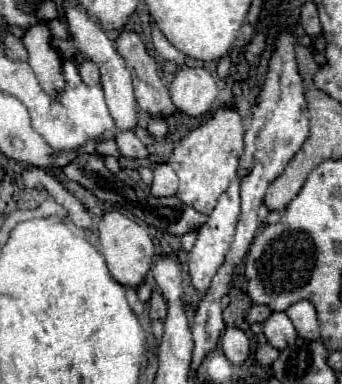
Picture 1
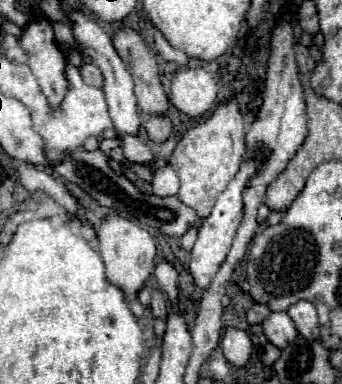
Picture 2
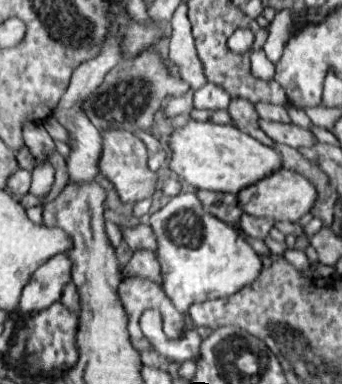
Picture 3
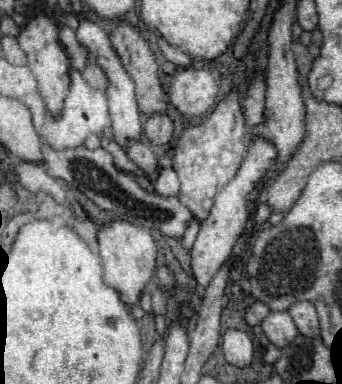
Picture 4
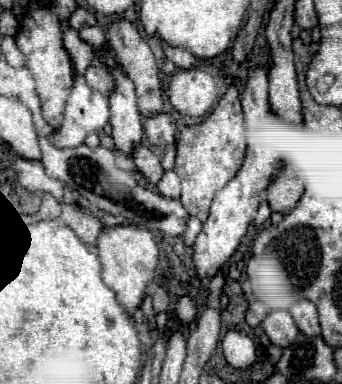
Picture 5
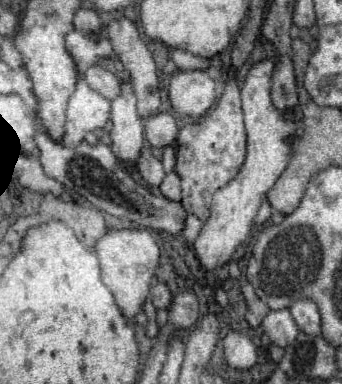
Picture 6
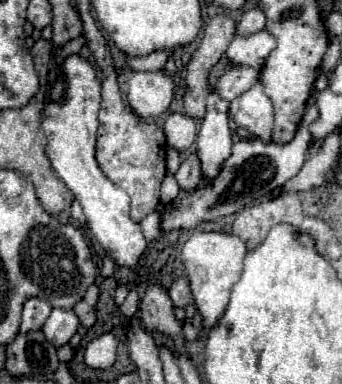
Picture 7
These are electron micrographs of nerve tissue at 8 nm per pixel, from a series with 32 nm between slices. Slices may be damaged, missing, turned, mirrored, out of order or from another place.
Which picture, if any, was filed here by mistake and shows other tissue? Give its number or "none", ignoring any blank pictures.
3

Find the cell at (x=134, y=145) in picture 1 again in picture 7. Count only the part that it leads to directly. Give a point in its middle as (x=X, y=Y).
(x=188, y=176)

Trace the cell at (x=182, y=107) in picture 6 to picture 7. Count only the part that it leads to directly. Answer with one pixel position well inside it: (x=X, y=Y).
(x=149, y=94)

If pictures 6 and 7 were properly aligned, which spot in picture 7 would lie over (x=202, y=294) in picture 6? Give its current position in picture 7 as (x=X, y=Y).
(x=139, y=294)

